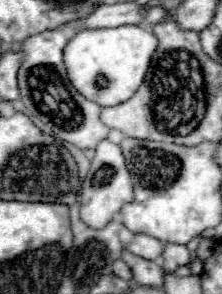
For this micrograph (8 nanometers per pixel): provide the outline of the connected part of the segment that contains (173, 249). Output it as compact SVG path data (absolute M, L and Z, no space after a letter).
M165 244L163 258L165 258L163 268L167 272L173 272L179 266L185 266L189 262L189 250L187 250L187 246L181 246L181 244Z

